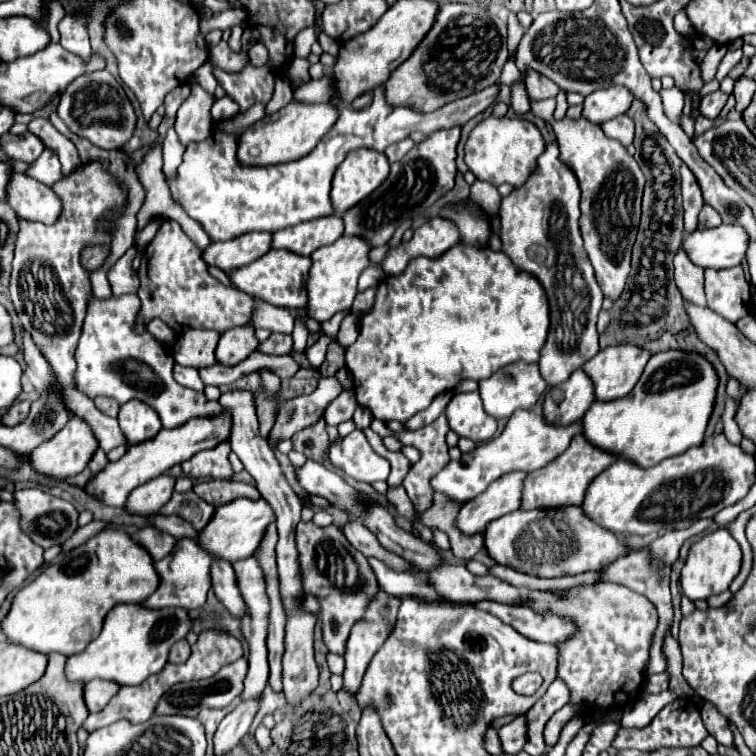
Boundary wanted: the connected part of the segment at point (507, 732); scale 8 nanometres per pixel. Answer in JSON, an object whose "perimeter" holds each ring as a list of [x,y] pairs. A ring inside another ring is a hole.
{"perimeter":[[[520,715],[514,721],[502,725],[498,729],[498,733],[500,733],[500,739],[502,739],[504,753],[516,755],[518,751],[522,751],[522,747],[526,743],[526,737],[528,737],[526,731],[528,731],[528,717],[526,715]]]}

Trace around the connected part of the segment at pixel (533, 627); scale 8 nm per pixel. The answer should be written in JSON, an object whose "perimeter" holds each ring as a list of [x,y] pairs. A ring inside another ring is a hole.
{"perimeter":[[[478,601],[472,607],[496,615],[498,619],[506,621],[506,625],[514,627],[520,635],[538,643],[558,643],[574,633],[574,625],[570,621],[554,615],[536,615],[528,607],[514,607],[496,601]]]}

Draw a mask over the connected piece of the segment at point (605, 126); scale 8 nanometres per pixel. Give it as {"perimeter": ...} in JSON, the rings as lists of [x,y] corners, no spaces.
{"perimeter":[[[628,115],[614,117],[614,119],[606,121],[606,123],[602,123],[600,127],[606,133],[606,137],[620,141],[624,147],[628,147],[632,143],[632,139],[634,139],[634,121]]]}

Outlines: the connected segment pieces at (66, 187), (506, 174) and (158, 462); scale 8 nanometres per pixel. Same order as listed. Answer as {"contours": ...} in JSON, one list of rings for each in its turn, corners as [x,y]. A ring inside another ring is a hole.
{"contours":[[[[102,163],[80,165],[74,173],[62,177],[62,181],[56,181],[52,191],[62,201],[62,213],[56,223],[44,225],[40,221],[18,219],[20,229],[12,261],[10,299],[24,329],[42,347],[46,359],[50,359],[56,381],[60,385],[74,385],[74,349],[92,297],[88,271],[80,261],[82,249],[112,243],[114,221],[126,211],[128,193],[120,177],[106,171]]],[[[488,117],[482,119],[470,133],[466,143],[466,165],[476,175],[476,179],[488,181],[492,185],[508,183],[512,187],[522,187],[526,179],[536,171],[538,157],[544,153],[544,137],[540,129],[520,117]]],[[[226,411],[220,417],[188,421],[178,429],[162,429],[158,437],[154,437],[154,441],[134,445],[134,449],[128,449],[116,463],[108,463],[102,471],[98,471],[86,483],[86,493],[106,507],[122,507],[130,491],[136,489],[138,485],[162,475],[172,465],[190,459],[194,453],[202,449],[212,449],[212,445],[218,445],[218,441],[224,441],[228,437],[230,437],[230,415]]]]}

